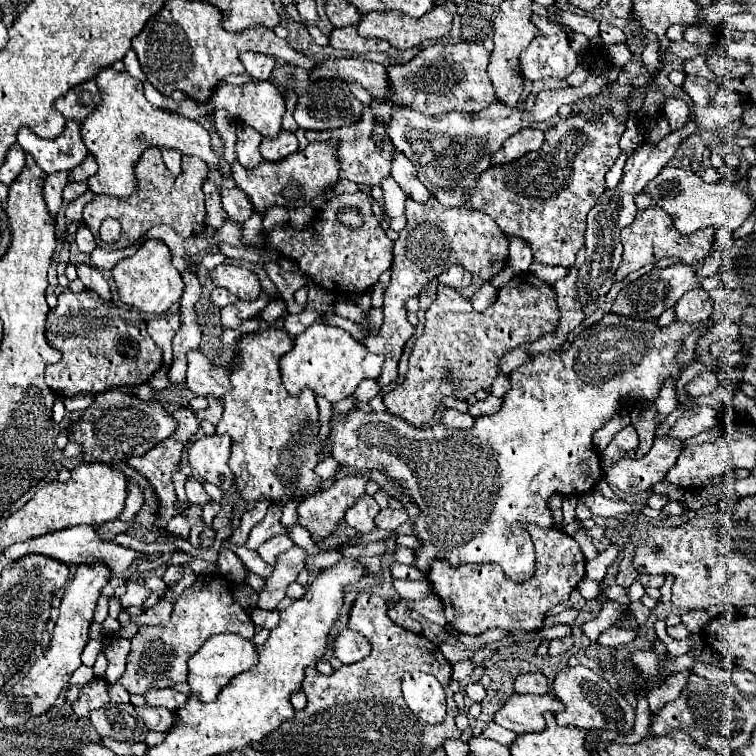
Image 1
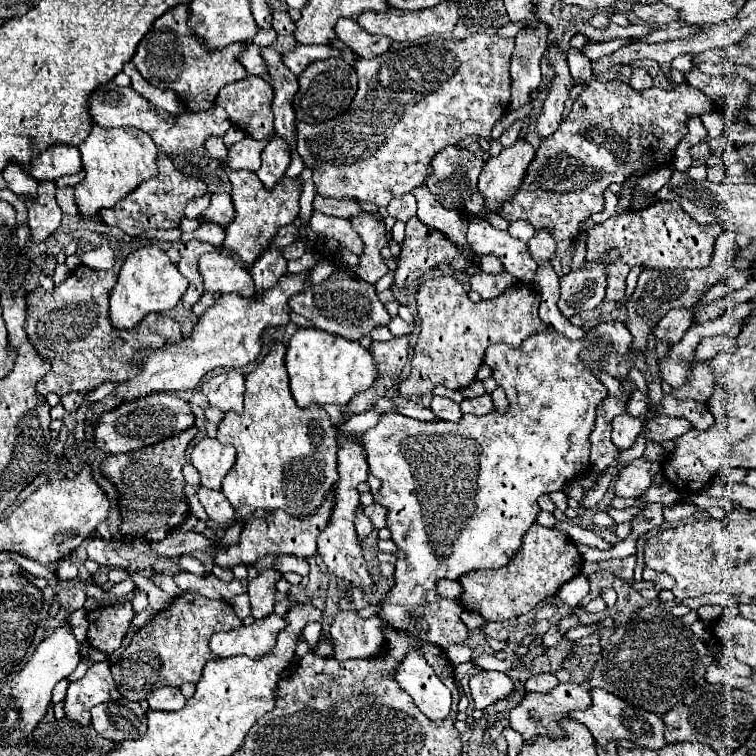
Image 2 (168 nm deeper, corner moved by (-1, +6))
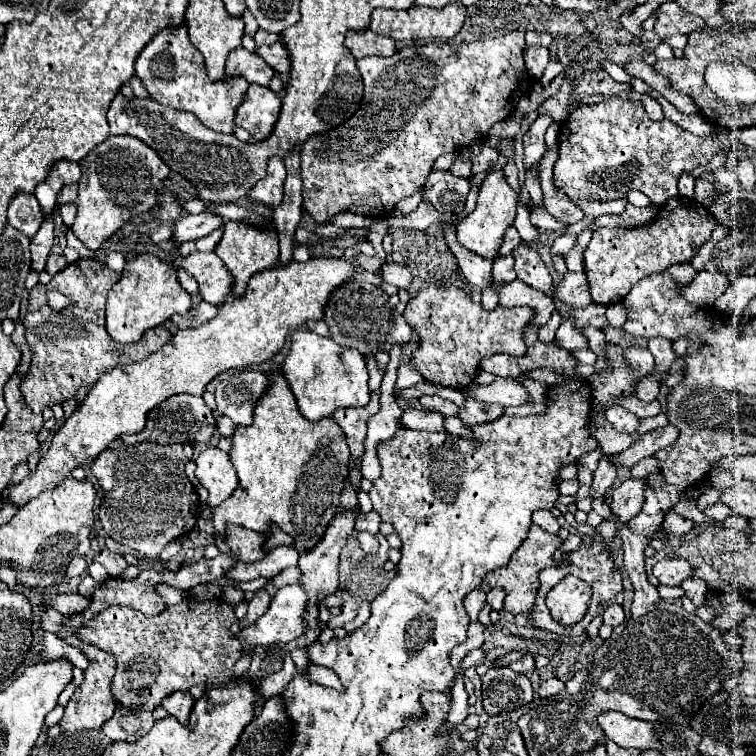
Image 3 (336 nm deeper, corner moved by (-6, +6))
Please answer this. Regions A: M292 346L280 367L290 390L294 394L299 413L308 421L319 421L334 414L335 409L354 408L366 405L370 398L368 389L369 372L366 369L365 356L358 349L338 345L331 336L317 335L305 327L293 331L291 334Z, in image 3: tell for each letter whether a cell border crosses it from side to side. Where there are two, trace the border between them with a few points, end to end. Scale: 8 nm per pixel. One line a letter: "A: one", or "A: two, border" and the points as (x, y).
A: one

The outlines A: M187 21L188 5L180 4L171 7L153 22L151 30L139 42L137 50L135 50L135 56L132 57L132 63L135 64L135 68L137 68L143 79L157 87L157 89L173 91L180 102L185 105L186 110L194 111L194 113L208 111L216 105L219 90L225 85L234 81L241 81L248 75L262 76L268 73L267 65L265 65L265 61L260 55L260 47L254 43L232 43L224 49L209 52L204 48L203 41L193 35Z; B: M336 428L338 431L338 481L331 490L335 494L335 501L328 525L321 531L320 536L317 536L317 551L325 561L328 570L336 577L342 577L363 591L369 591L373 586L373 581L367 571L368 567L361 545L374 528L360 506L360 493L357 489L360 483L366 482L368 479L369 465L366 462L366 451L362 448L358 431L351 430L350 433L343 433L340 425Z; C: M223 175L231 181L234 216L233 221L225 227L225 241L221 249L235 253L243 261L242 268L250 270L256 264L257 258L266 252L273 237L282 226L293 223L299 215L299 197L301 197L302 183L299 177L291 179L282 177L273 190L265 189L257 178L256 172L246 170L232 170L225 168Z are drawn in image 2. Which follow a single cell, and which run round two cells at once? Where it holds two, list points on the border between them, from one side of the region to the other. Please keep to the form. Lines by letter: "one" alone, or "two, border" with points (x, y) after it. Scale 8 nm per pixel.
A: two, border (244, 44), (236, 56), (236, 60), (248, 74)
B: two, border (360, 506), (355, 513), (353, 526), (356, 539), (361, 544)
C: one

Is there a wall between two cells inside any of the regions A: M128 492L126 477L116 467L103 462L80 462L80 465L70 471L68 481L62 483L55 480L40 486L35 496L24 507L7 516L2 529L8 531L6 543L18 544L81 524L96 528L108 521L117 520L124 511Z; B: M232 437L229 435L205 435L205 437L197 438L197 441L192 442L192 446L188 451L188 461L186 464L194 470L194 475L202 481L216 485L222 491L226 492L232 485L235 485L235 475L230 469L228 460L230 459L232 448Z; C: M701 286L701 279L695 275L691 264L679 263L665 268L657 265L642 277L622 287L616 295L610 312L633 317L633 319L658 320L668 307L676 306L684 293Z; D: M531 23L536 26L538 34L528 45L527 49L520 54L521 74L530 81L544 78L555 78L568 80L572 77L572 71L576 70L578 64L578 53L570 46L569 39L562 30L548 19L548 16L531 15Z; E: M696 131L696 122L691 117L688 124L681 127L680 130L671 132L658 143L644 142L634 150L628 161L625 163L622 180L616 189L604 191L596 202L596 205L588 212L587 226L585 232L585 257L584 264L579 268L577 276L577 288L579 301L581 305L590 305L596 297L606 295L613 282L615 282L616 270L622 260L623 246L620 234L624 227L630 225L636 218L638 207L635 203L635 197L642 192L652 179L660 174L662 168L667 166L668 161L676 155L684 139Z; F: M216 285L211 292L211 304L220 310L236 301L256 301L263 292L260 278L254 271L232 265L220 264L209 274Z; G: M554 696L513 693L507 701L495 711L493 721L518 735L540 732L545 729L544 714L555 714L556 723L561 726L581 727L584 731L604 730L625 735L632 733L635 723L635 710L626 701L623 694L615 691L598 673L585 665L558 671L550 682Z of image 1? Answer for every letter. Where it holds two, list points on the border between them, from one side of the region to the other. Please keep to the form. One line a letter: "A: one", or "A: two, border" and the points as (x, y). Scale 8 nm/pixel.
A: one
B: one
C: one
D: one
E: one
F: two, border (216, 286), (223, 286), (239, 299)
G: two, border (554, 696), (562, 704), (562, 708), (554, 713)

